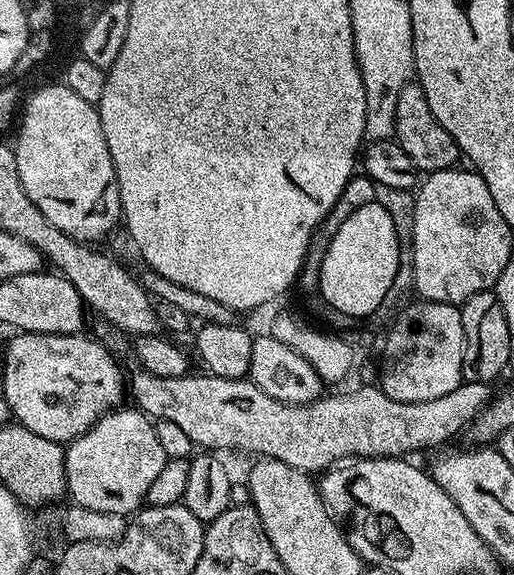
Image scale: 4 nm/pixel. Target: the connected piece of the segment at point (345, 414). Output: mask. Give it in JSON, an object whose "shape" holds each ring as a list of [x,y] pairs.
{"shape":[[[135,371],[129,377],[129,393],[148,417],[177,423],[191,442],[204,450],[244,449],[247,453],[259,453],[255,455],[260,458],[276,457],[281,463],[312,475],[322,474],[348,459],[399,459],[411,455],[407,453],[414,449],[443,445],[450,437],[458,433],[460,436],[493,396],[487,385],[468,381],[449,391],[449,395],[441,395],[441,399],[401,403],[371,384],[332,397],[324,395],[304,405],[286,405],[273,399],[273,395],[265,395],[249,379],[202,376],[161,379],[161,375]]]}

